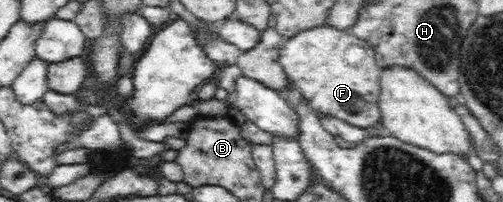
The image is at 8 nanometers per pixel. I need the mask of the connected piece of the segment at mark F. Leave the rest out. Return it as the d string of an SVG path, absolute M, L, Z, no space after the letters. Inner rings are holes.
M325 24L285 39L278 60L290 83L300 89L303 99L319 114L362 128L381 123L381 68L368 42L350 31Z

